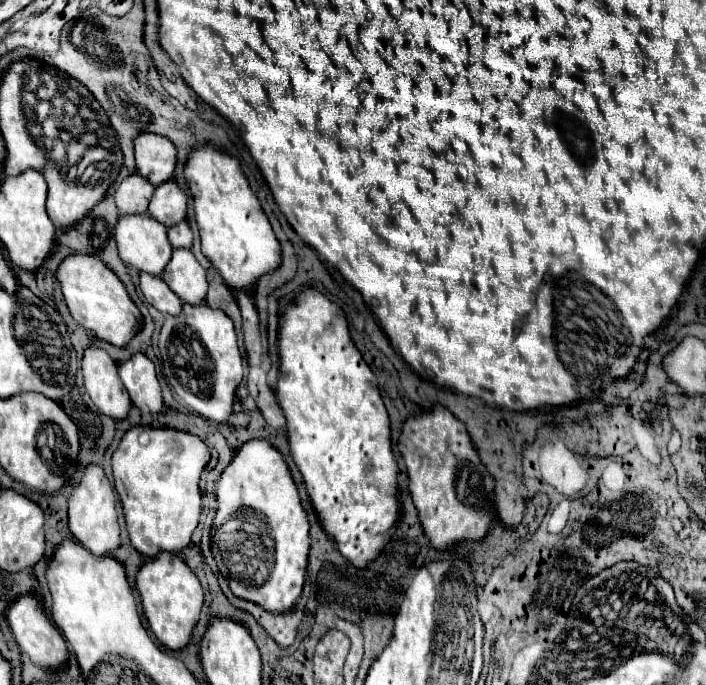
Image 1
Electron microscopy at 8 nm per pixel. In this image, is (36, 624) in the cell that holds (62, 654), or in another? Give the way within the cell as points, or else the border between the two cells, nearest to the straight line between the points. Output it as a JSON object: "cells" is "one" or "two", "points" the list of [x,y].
{"cells":"one","points":[[62,650]]}

